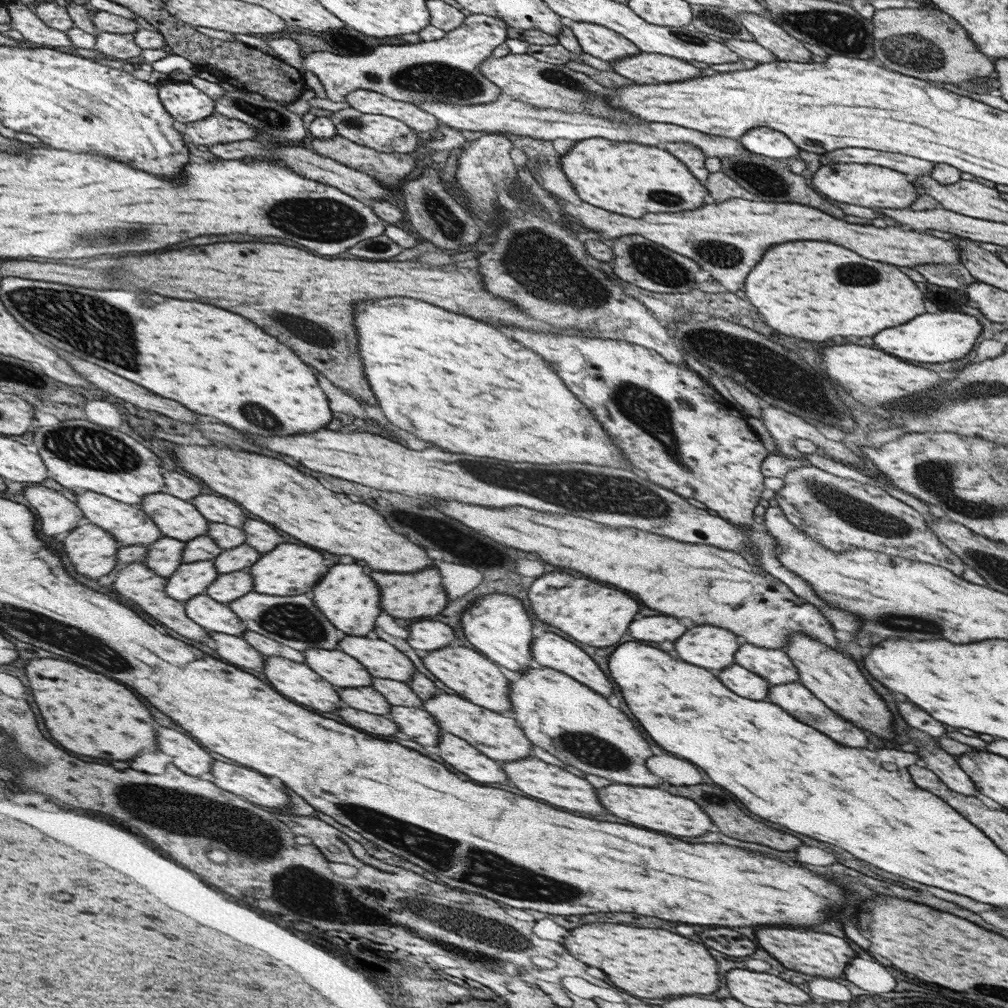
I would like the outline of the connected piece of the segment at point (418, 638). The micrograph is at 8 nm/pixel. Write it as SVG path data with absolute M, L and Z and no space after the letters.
M418 620L408 626L408 644L418 650L438 650L448 646L454 640L454 632L450 626L434 620Z

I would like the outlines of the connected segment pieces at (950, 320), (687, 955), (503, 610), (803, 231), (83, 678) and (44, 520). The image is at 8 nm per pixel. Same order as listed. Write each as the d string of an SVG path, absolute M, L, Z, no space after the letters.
M962 310L962 313L920 314L918 318L912 318L912 322L906 322L906 324L896 326L896 328L882 330L872 340L883 352L888 352L888 354L906 362L943 364L944 362L959 360L964 354L968 354L981 332L982 325L972 312Z
M594 922L570 930L561 945L574 958L608 974L614 986L638 998L712 994L718 990L718 964L708 948L668 930Z
M485 594L480 595L464 614L460 618L464 634L468 642L480 650L480 652L486 657L489 658L492 662L508 668L508 670L514 670L514 672L523 673L527 671L530 667L542 667L531 656L531 642L536 634L536 630L530 621L530 616L524 610L522 602L514 596L508 596L508 594Z
M732 198L722 204L706 204L698 210L680 214L646 214L644 218L632 220L628 216L612 214L600 210L592 204L568 204L560 200L562 214L574 216L584 228L600 232L604 238L618 238L624 234L642 234L644 238L666 246L678 254L695 260L702 270L707 270L713 279L723 286L723 290L736 292L744 286L748 272L760 262L762 254L772 244L792 242L792 240L822 240L836 242L838 246L850 248L856 254L886 262L892 266L915 268L919 264L956 264L961 262L961 248L951 240L930 235L928 232L903 229L897 226L885 228L874 225L848 224L834 216L828 216L812 206L791 202L752 202L742 198Z
M54 658L30 660L26 664L26 676L46 728L66 750L92 758L130 760L142 748L158 748L154 740L156 722L152 714L124 684Z
M29 486L24 490L24 496L36 508L40 528L48 536L70 533L84 520L83 510L52 488Z

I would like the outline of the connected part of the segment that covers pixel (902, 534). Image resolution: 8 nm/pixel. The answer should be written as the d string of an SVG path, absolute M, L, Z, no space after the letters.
M813 465L788 472L783 481L785 485L775 492L774 498L788 522L832 552L865 548L942 566L956 576L967 566L929 529L926 516L880 487L834 476Z

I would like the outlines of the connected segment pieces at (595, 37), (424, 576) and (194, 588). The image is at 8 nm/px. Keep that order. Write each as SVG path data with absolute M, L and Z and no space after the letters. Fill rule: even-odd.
M573 21L568 24L578 39L581 49L604 62L614 62L641 52L631 40L605 26Z
M424 568L420 572L410 574L388 574L388 572L372 572L372 578L380 582L380 590L384 590L384 610L390 616L402 616L406 620L434 616L444 610L448 596L440 584L440 576L436 568ZM412 616L412 618L410 618Z
M213 561L182 562L167 578L166 591L167 594L175 600L180 600L180 602L189 601L196 595L205 594L208 586L210 586L218 577L219 571L216 570Z

